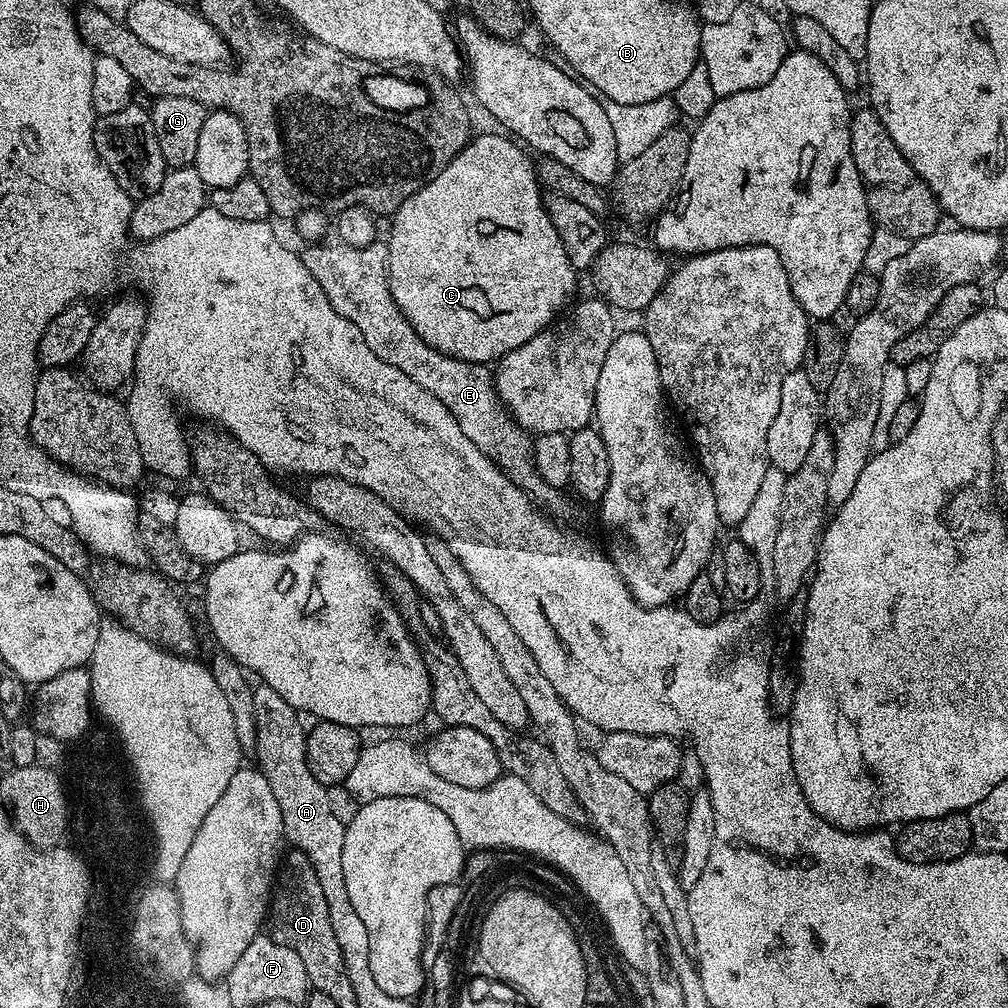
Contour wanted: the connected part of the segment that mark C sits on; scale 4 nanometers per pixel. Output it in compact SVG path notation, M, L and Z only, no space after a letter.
M473 135L468 145L430 183L422 185L417 192L410 194L410 198L406 198L406 202L402 202L402 206L398 206L390 220L392 233L386 237L390 294L398 310L402 310L402 314L410 322L410 326L414 326L417 334L430 346L434 346L434 350L455 360L489 366L495 365L506 354L510 354L510 350L518 350L518 346L530 342L530 338L543 332L573 303L572 295L576 292L578 276L578 269L572 265L566 254L566 246L562 246L562 238L558 238L558 230L554 230L554 222L550 222L546 196L539 178L536 177L533 157L515 139L504 136Z

